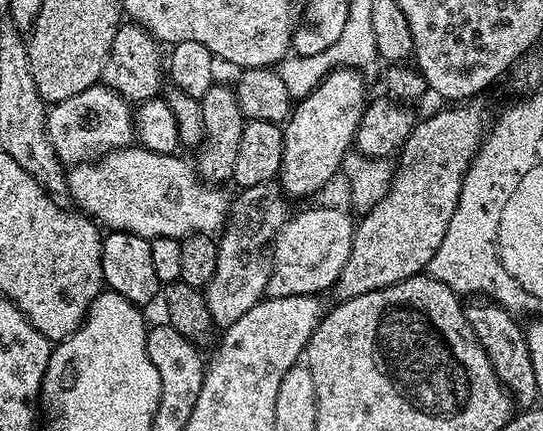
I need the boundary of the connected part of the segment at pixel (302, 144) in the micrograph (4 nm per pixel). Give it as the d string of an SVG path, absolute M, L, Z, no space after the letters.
M332 69L306 97L294 104L289 120L283 125L283 161L279 174L281 192L286 198L309 197L317 193L333 176L338 176L346 153L354 148L359 119L367 104L365 81L355 69Z

